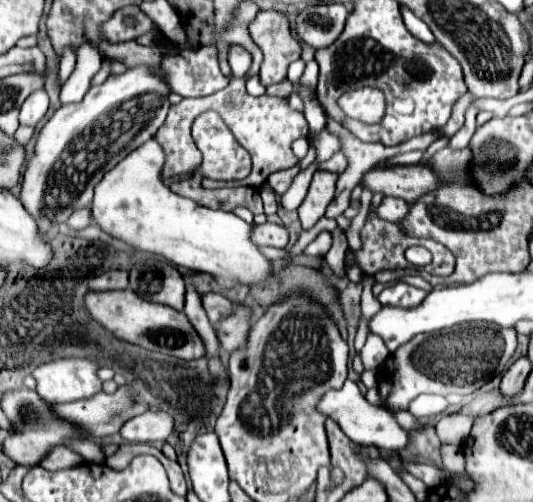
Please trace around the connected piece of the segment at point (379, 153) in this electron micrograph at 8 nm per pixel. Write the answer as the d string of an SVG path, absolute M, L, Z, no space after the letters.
M327 116L327 130L333 136L339 138L341 152L347 158L347 168L345 168L345 172L339 174L339 180L337 180L335 198L331 200L331 204L327 206L327 212L325 212L327 218L337 218L349 206L351 192L361 182L363 174L367 174L373 168L377 168L379 162L383 162L383 160L387 160L387 158L403 152L403 148L401 148L401 144L387 148L383 144L361 142L359 138L355 138L349 130L345 130L339 122L335 122L329 116Z

